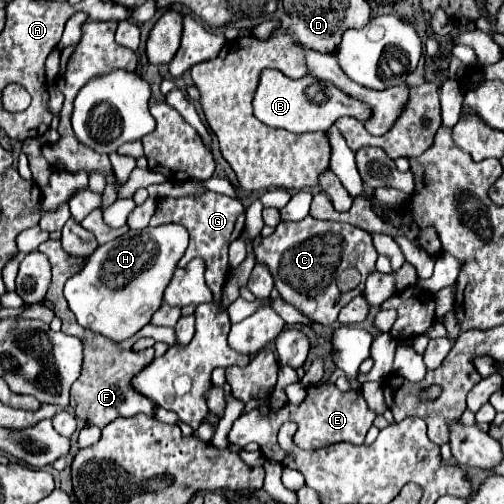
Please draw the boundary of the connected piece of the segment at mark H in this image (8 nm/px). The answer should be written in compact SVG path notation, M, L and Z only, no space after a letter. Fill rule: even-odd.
M170 223L129 231L123 237L99 245L93 255L87 257L83 269L65 283L65 299L69 303L69 309L75 313L79 325L101 333L115 343L135 335L159 309L163 301L163 291L188 244L187 229ZM153 241L158 248L156 257L153 257Z

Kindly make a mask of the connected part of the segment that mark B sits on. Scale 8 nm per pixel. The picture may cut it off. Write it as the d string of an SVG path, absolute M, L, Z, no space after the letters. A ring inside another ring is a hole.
M265 69L259 77L259 87L253 97L253 115L269 127L287 129L291 133L311 133L311 131L327 131L343 115L351 115L365 121L369 117L369 111L367 107L363 107L363 103L351 99L349 95L343 95L343 91L339 91L335 85L323 83L313 75L305 75L301 79L289 79L277 69ZM307 87L313 87L313 91L315 87L321 87L323 95L307 93Z

